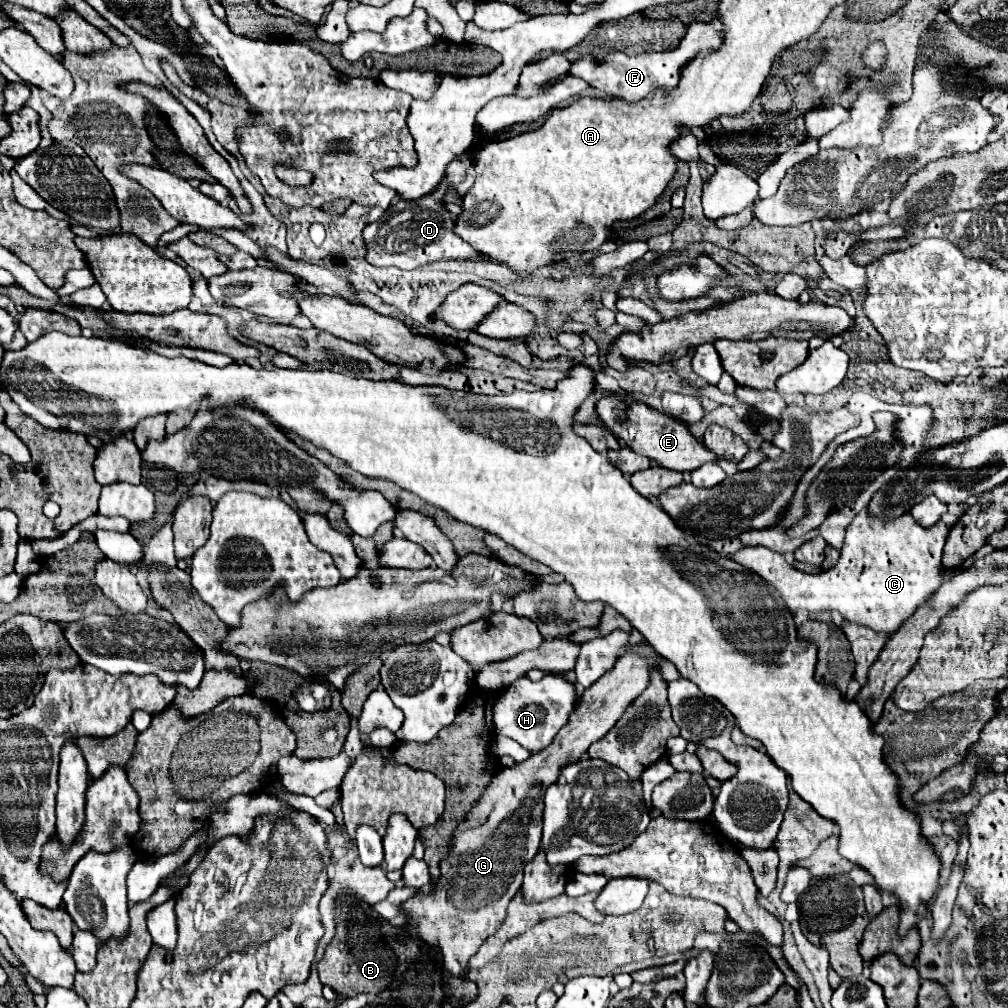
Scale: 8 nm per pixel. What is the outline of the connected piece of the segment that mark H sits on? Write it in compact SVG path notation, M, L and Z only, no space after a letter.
M546 674L538 682L532 682L530 678L520 678L506 690L502 690L500 698L492 706L492 722L496 734L508 736L520 746L524 746L530 754L536 754L552 742L556 732L564 726L564 720L568 720L568 716L572 714L574 704L576 704L574 686L564 682L560 676Z

